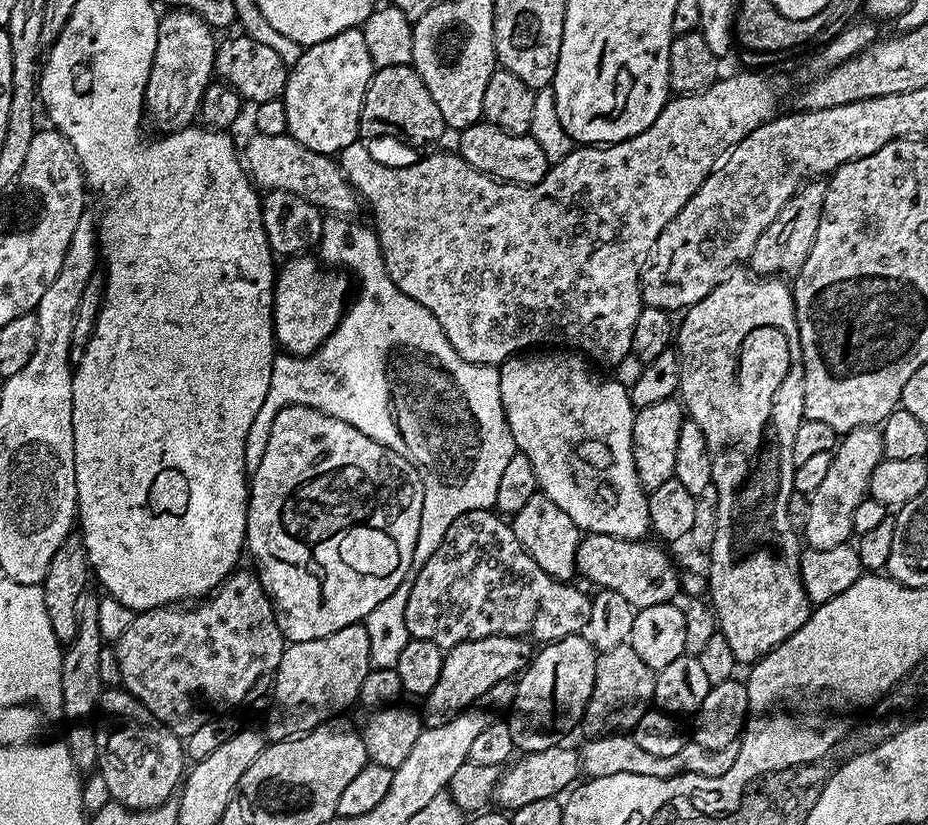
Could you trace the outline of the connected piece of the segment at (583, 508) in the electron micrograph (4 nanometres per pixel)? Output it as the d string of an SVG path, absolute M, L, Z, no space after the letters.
M520 354L515 358L509 358L499 365L500 371L500 392L501 406L504 408L504 416L508 420L512 436L516 440L516 447L519 451L525 452L530 458L530 466L534 466L534 474L539 491L549 496L585 533L610 534L621 536L623 540L639 540L649 535L648 527L648 498L645 489L636 476L636 463L632 457L632 422L634 419L634 405L629 389L623 386L614 378L599 380L591 376L580 364L572 360L563 360L560 356L532 356L536 354Z

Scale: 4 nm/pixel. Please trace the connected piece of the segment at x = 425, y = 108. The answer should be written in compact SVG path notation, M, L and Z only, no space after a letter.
M411 64L376 68L366 90L360 115L360 136L393 136L396 140L405 140L408 144L432 144L446 133L442 110L430 98L426 82L417 74Z

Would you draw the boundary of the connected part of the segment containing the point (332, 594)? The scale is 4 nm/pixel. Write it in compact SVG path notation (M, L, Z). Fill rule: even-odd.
M289 404L284 407L274 417L267 430L269 430L268 441L264 444L264 454L253 478L252 475L250 478L247 530L245 532L245 549L252 556L258 581L250 581L240 594L247 610L247 617L253 623L263 623L268 620L266 618L270 614L270 602L266 598L266 594L272 599L273 606L276 607L277 616L274 618L274 624L280 628L281 633L293 644L310 642L318 638L326 638L351 624L367 621L374 606L386 602L386 598L390 598L390 594L394 594L394 590L398 590L405 583L404 575L407 574L408 567L414 564L415 542L418 538L419 520L422 518L426 480L421 469L408 456L400 455L394 450L380 445L366 434L360 433L354 425L340 421L334 416L324 415L318 409L306 405Z

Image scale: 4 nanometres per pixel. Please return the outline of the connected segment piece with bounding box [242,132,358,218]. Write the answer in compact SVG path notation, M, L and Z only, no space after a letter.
M261 132L252 134L244 148L242 144L242 163L253 185L264 190L277 188L298 194L325 213L333 212L340 216L336 218L348 218L344 216L350 215L358 205L358 197L340 171L337 161L331 155L302 146L290 135L271 136Z

